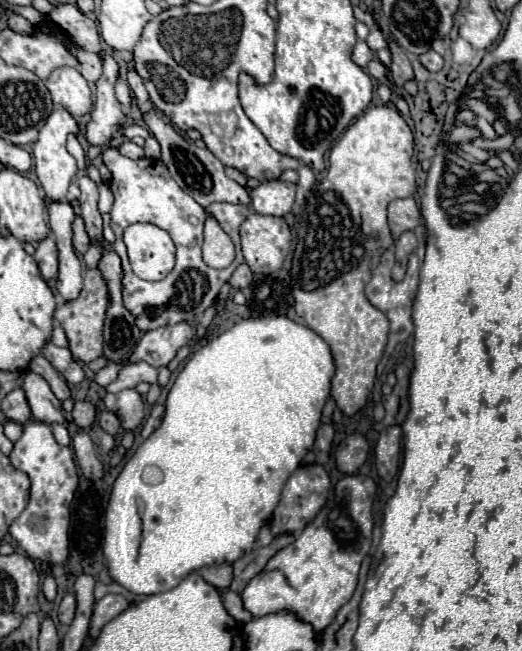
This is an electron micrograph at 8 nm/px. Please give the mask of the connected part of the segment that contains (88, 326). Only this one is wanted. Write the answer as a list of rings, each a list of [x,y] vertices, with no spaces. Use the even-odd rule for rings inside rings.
[[[94,268],[94,270],[84,272],[84,286],[82,286],[80,296],[76,300],[66,302],[64,306],[60,306],[54,312],[54,318],[66,330],[66,336],[68,336],[68,342],[70,342],[68,348],[74,354],[76,360],[90,362],[90,360],[96,360],[96,358],[102,356],[102,320],[104,320],[106,306],[108,306],[106,284],[104,284],[98,268]]]

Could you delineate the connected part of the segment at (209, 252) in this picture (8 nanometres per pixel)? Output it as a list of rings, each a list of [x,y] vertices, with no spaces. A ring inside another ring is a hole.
[[[206,222],[204,226],[202,252],[204,252],[204,262],[212,268],[226,268],[234,260],[234,244],[216,222]]]

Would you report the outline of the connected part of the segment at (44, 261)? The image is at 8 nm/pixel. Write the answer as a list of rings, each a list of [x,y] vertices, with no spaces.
[[[52,236],[44,238],[38,244],[38,248],[34,252],[34,260],[38,262],[40,272],[46,280],[58,276],[58,248],[56,248],[56,242],[54,242]]]

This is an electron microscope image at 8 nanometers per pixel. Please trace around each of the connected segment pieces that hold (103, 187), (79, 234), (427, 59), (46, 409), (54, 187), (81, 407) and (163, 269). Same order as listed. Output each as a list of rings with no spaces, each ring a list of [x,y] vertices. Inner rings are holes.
[[[100,184],[100,186],[98,186],[98,192],[100,192],[98,208],[100,208],[100,212],[108,212],[108,210],[112,208],[112,202],[114,202],[114,194],[110,192],[108,184]]]
[[[78,216],[78,218],[74,220],[74,250],[76,250],[78,254],[84,254],[88,248],[90,248],[90,238],[88,238],[88,234],[86,234],[86,230],[84,230],[82,218]]]
[[[428,50],[426,54],[422,54],[422,56],[420,56],[420,62],[422,62],[430,72],[438,72],[438,70],[442,68],[442,64],[444,64],[442,56],[440,56],[438,52],[434,52],[434,50]]]
[[[26,372],[22,388],[26,392],[26,400],[28,400],[32,416],[36,420],[46,422],[46,424],[56,424],[56,422],[62,424],[64,422],[60,400],[54,396],[52,388],[48,386],[48,382],[42,376],[38,376],[34,372]]]
[[[54,108],[54,112],[48,116],[46,124],[40,128],[38,140],[32,144],[32,154],[34,154],[34,168],[38,174],[38,180],[48,196],[48,200],[64,200],[70,182],[74,180],[78,168],[76,168],[76,158],[66,150],[66,142],[70,134],[78,134],[78,122],[66,108]]]
[[[74,402],[74,410],[72,410],[72,418],[76,422],[78,428],[82,430],[90,430],[94,418],[96,418],[96,408],[90,402]]]
[[[130,224],[124,244],[132,270],[144,280],[162,280],[174,268],[174,242],[156,224]]]

